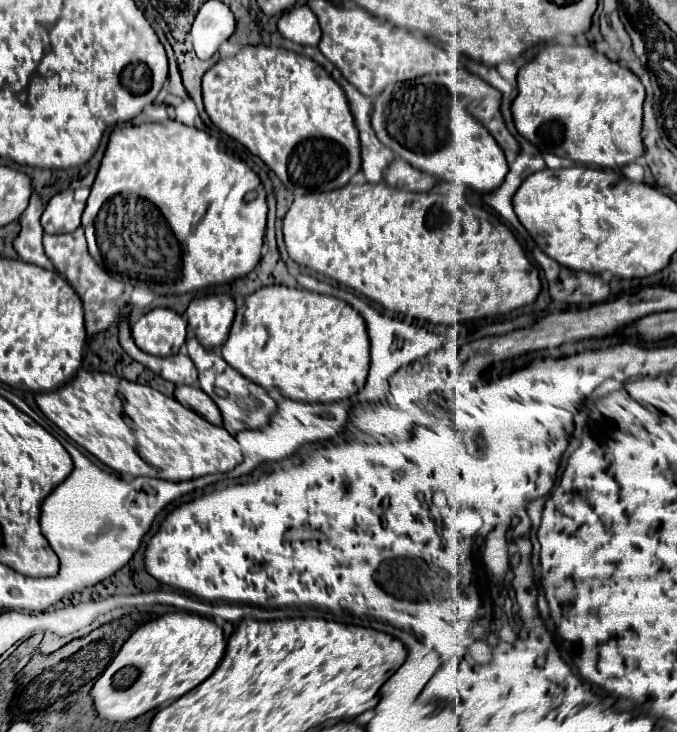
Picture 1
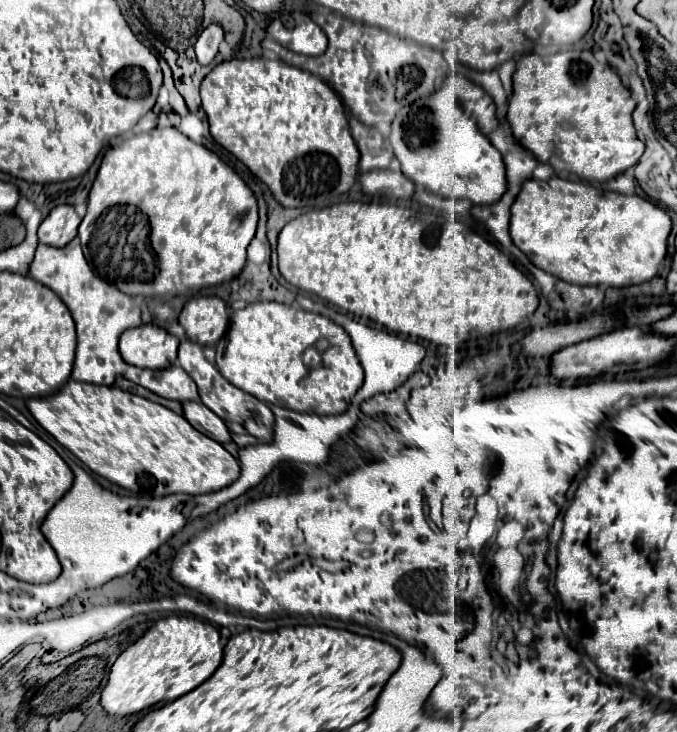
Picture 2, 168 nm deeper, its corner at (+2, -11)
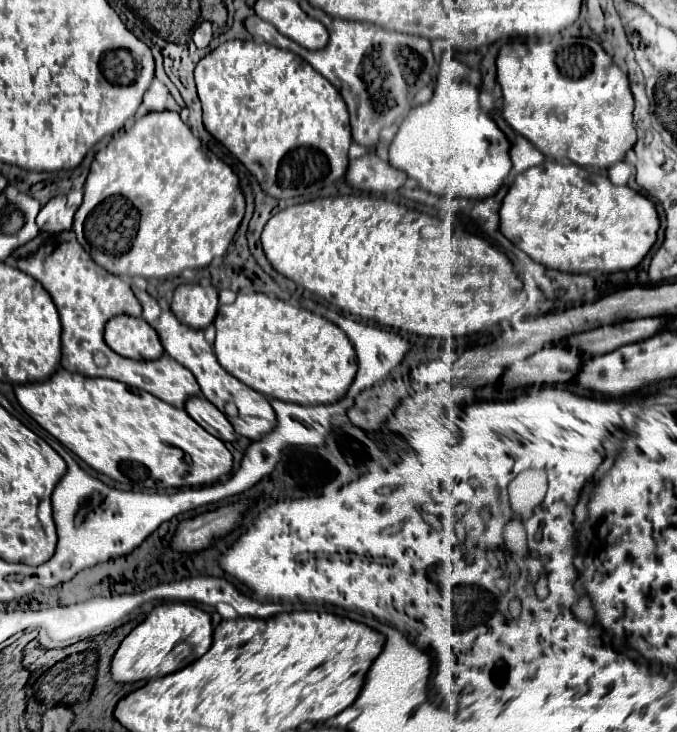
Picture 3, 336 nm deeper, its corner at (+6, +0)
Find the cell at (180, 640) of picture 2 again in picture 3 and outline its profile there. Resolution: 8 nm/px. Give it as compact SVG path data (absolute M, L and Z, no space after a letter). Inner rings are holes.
M162 603L122 641L114 653L110 675L116 683L136 683L166 677L202 657L212 645L212 619L190 603Z

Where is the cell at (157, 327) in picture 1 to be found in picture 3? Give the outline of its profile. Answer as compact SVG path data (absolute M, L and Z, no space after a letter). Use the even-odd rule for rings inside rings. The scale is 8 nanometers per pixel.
M112 317L106 323L104 339L110 349L128 359L160 359L164 355L158 333L140 317Z

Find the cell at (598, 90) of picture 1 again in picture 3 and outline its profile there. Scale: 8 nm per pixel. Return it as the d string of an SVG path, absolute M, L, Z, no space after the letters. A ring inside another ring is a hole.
M554 37L552 41L538 41L538 43L508 43L500 49L498 53L498 83L502 87L502 95L504 95L504 109L502 109L502 117L506 119L506 123L518 131L520 135L524 135L540 153L544 153L548 159L568 159L572 163L578 165L592 165L592 167L612 167L614 163L622 161L626 151L634 147L636 143L636 129L632 125L632 109L634 109L634 99L630 93L630 85L628 85L628 77L618 69L618 65L612 61L612 57L600 47L598 41L594 39L586 39L586 37Z

